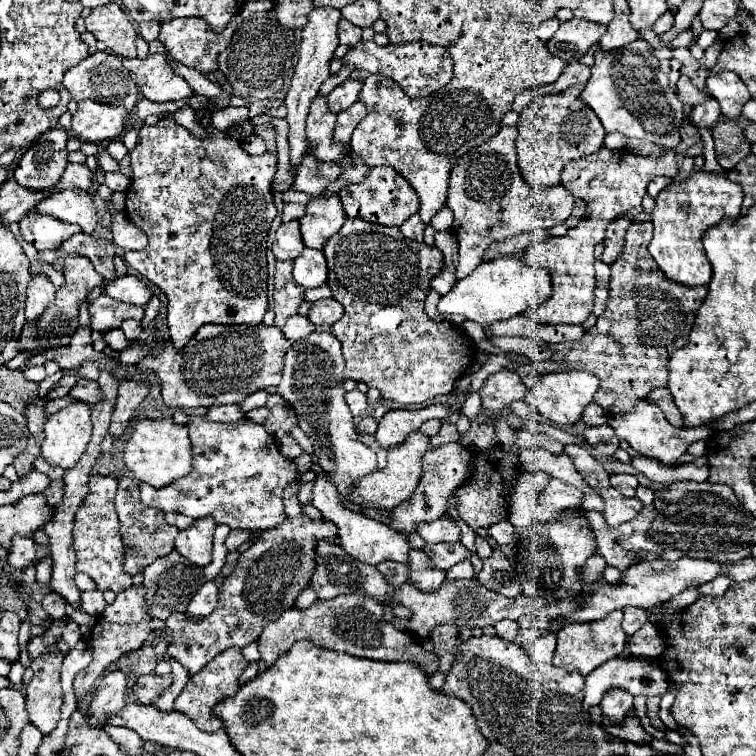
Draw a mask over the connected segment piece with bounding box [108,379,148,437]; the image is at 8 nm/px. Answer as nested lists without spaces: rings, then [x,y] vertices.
[[[124,379],[120,383],[118,401],[116,401],[116,407],[114,407],[114,413],[112,413],[112,423],[110,423],[110,429],[108,429],[110,435],[120,437],[126,431],[132,413],[146,399],[146,395],[148,395],[148,385],[144,381]]]

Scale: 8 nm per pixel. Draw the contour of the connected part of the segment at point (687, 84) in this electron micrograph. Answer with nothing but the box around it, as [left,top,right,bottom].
[678,75,710,107]

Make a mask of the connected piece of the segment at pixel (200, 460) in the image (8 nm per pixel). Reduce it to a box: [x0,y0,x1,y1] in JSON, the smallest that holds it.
[140,415,298,531]

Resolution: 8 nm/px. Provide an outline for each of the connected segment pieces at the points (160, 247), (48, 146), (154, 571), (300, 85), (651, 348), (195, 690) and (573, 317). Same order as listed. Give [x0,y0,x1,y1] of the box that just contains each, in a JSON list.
[[124,118,276,349],[14,129,68,189],[144,551,206,621],[286,9,342,173],[548,221,708,415],[174,647,248,731],[526,147,678,325]]

